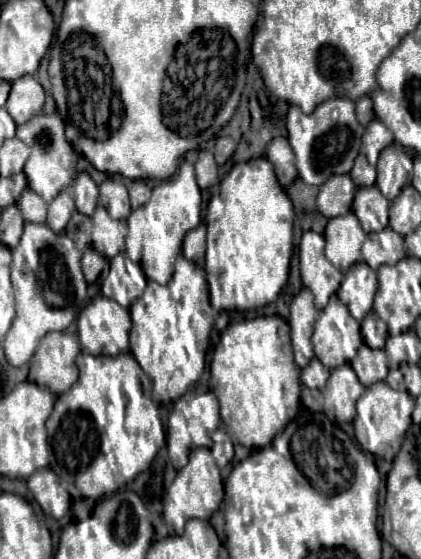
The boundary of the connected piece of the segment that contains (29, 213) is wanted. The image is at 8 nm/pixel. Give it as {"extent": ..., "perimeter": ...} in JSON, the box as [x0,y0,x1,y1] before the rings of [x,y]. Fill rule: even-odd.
{"extent":[17,190,47,222],"perimeter":[[[25,190],[19,200],[17,200],[19,210],[23,212],[25,222],[45,222],[47,216],[47,202],[43,202],[43,198],[39,198],[39,194],[35,194],[33,190]]]}

